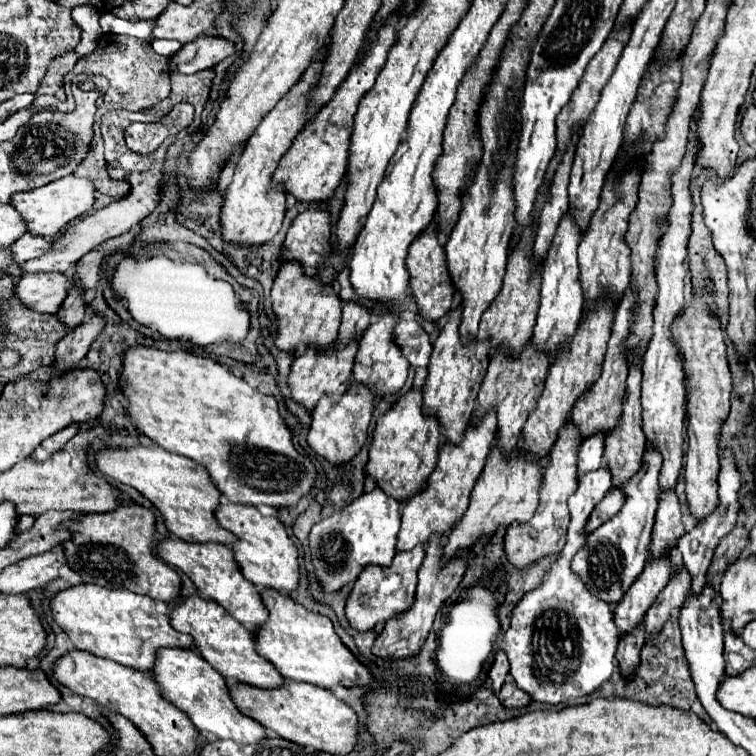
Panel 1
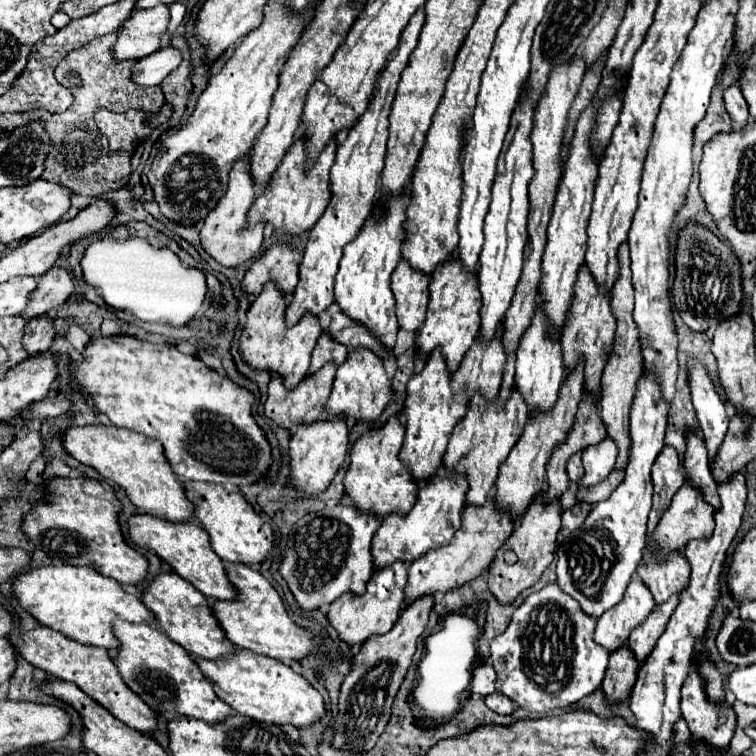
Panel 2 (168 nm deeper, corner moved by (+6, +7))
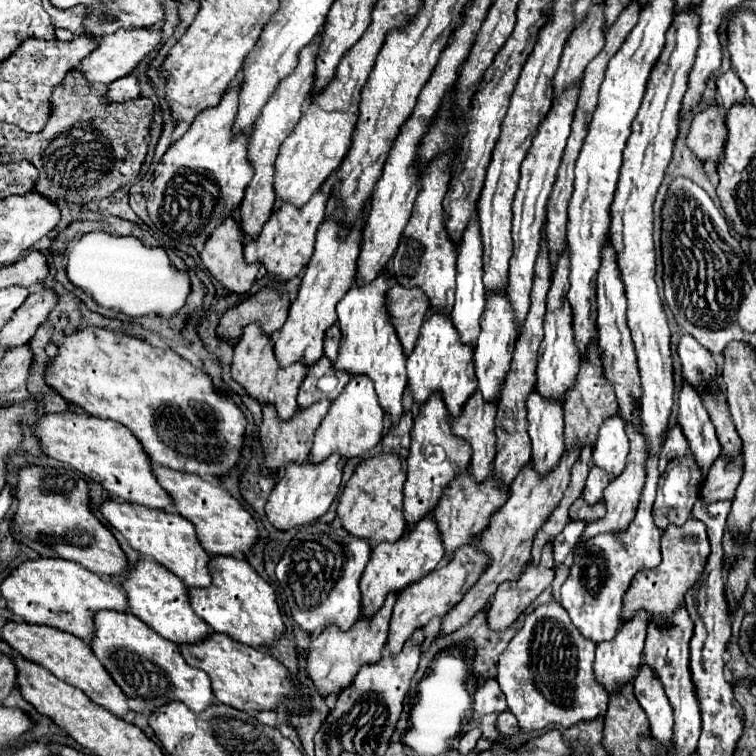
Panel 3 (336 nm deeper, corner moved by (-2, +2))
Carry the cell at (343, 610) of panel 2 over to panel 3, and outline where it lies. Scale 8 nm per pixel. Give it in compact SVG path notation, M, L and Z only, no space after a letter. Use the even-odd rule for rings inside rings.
M390 593L386 597L384 607L374 617L370 617L370 619L360 617L344 633L338 627L326 627L314 641L310 641L308 651L306 651L306 677L314 683L316 691L322 697L340 693L344 687L350 687L352 679L356 677L356 673L360 671L360 667L364 663L378 663L382 659L394 603L396 603L396 593Z

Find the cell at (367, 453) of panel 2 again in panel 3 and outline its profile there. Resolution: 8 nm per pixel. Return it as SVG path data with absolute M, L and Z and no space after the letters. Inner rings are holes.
M380 453L374 459L366 459L358 465L352 479L346 483L340 497L336 515L342 519L344 529L356 539L368 539L368 543L394 543L406 531L406 521L402 515L402 487L406 473L402 473L404 463L398 455Z

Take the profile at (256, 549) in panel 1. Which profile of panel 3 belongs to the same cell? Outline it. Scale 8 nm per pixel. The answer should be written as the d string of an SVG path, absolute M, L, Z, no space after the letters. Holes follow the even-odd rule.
M154 467L154 475L160 487L166 493L170 493L174 509L194 525L198 541L204 547L204 551L212 555L242 555L250 551L250 547L256 543L258 539L256 521L224 487L204 481L198 475L168 471L168 467Z

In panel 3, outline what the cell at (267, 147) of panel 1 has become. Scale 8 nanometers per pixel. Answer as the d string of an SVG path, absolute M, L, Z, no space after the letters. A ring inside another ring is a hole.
M228 217L228 219L210 235L210 239L206 241L206 245L204 245L202 253L200 253L200 259L202 259L204 269L206 269L212 277L216 277L226 291L230 291L230 293L234 293L234 295L244 295L244 293L248 293L250 287L252 287L252 283L254 283L254 279L256 279L256 273L258 273L258 269L260 269L258 263L248 265L248 263L244 261L244 255L242 255L242 245L244 245L244 243L242 243L242 241L244 241L244 235L242 235L242 231L240 231L240 227L238 227L238 221L234 221L234 217Z

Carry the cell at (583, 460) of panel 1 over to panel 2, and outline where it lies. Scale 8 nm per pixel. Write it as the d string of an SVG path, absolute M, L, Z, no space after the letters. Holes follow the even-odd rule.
M576 452L576 454L568 460L566 470L568 470L568 478L570 478L570 482L576 482L576 480L580 478L580 474L584 472L584 468L582 468L582 452Z

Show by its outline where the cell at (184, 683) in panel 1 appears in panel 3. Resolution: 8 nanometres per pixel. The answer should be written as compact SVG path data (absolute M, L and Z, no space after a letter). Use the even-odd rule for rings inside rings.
M96 611L96 635L90 641L92 653L124 691L126 697L142 699L150 709L158 709L172 701L182 701L192 711L200 713L212 705L212 687L208 675L184 663L178 645L160 637L146 623L128 611Z

